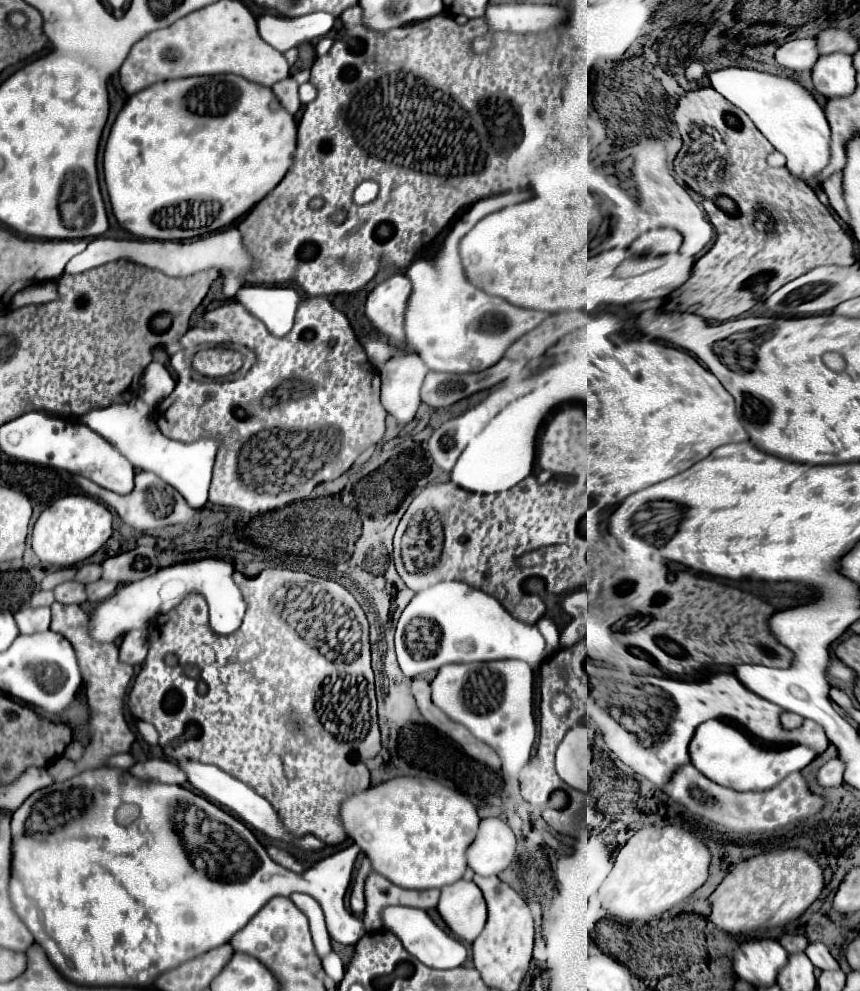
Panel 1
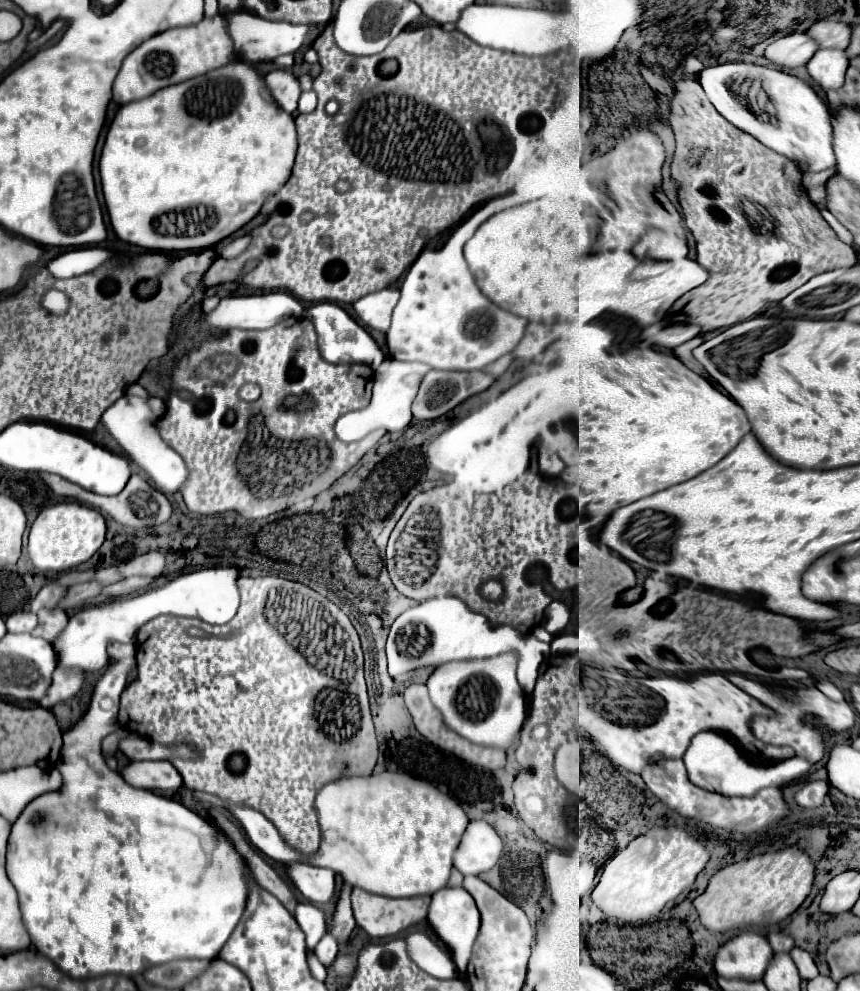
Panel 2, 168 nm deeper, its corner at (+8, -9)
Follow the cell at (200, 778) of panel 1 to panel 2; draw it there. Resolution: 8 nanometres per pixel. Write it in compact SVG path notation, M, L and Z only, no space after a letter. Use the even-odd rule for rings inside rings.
M379 772L371 776L351 776L327 782L315 796L315 810L321 826L321 848L315 856L305 860L301 854L291 850L279 836L275 826L259 812L243 808L237 804L225 804L229 812L243 826L251 844L259 848L265 856L277 862L307 862L323 868L331 868L341 874L343 882L351 888L361 888L373 894L383 894L389 898L411 898L411 896L431 896L439 888L447 886L449 872L453 866L453 852L469 824L467 814L457 804L455 798L439 792L431 782L411 778L403 772Z

